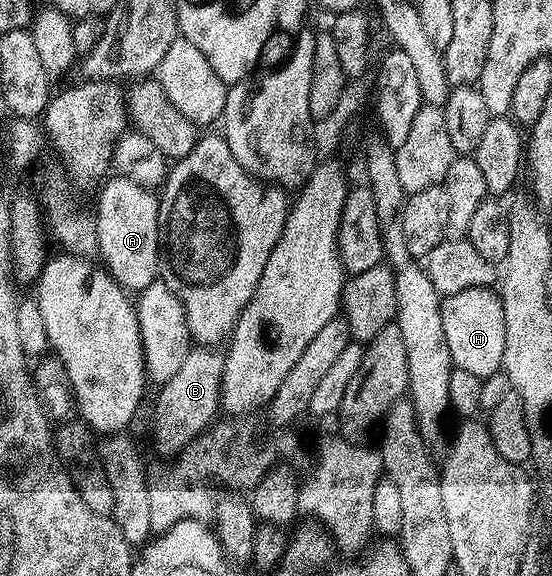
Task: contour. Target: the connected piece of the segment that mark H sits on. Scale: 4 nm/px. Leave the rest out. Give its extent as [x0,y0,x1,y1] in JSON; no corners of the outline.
[440,287,506,381]

